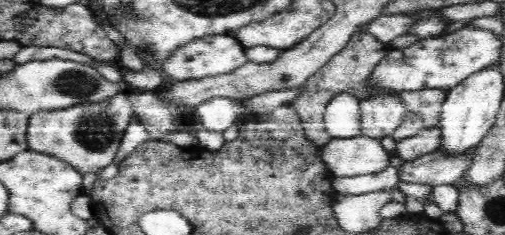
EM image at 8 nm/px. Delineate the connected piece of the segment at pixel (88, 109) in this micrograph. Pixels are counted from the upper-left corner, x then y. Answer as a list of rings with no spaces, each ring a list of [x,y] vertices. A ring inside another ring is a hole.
[[[119,93],[100,103],[38,112],[30,115],[27,144],[31,151],[57,157],[83,174],[97,173],[114,163],[123,134],[134,117],[129,93]]]

